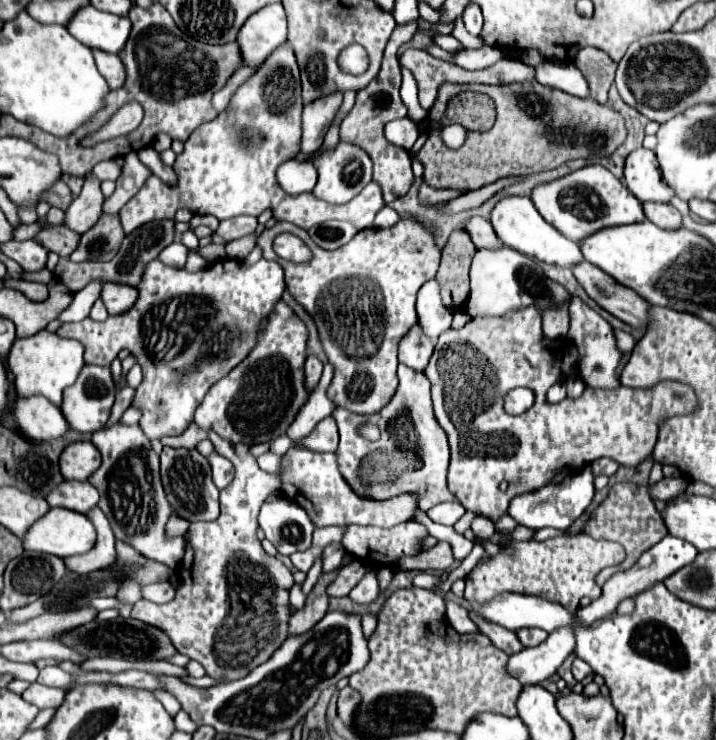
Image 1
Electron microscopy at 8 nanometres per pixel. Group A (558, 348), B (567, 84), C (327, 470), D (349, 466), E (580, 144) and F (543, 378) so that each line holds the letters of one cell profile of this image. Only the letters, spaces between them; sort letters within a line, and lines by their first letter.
A F
B
C
D
E

